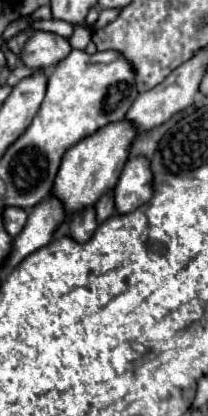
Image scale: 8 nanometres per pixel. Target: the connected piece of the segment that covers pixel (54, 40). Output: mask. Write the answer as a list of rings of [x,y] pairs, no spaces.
[[[37,30],[27,38],[19,60],[27,68],[49,68],[55,66],[55,62],[63,60],[67,56],[67,50],[71,50],[71,46],[63,36]]]

